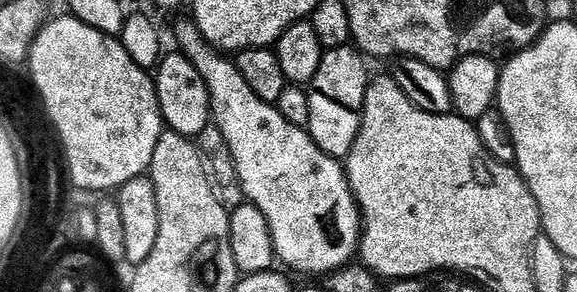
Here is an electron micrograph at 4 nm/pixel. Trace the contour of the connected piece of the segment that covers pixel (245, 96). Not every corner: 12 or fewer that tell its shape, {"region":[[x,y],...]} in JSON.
{"region":[[194,20],[175,41],[211,96],[242,196],[299,273],[352,264],[344,166],[253,95]]}

